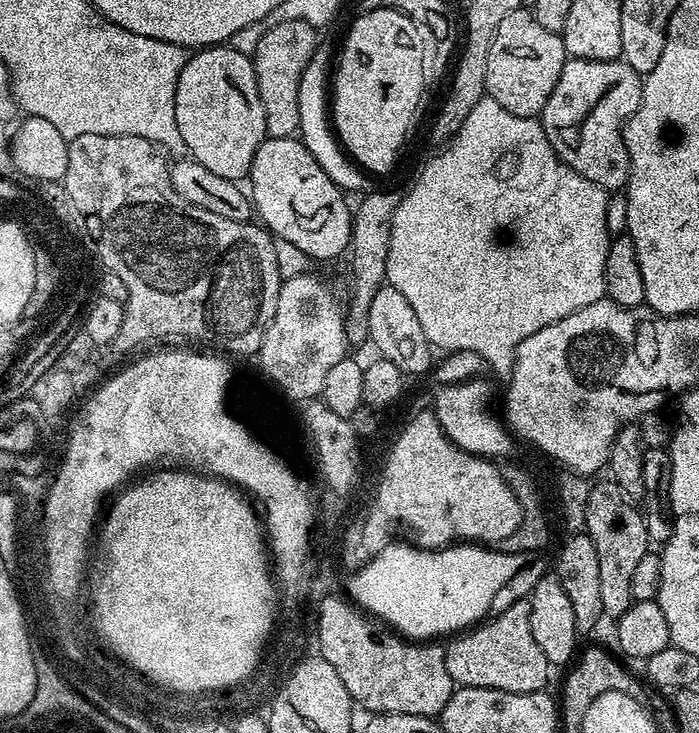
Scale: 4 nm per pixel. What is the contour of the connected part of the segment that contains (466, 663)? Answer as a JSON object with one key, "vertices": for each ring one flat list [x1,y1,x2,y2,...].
{"vertices":[[528,599,514,601,493,620,490,619,485,619,479,626,457,635,457,640,444,648,446,670,450,670,453,685,465,688,497,688,507,692,539,692,547,689,550,665,530,631]]}

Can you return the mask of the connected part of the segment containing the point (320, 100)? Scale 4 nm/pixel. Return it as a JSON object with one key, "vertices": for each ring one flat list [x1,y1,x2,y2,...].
{"vertices":[[321,39,314,52,314,57,311,58,309,66,306,66,306,71,302,74,301,85,298,86,298,108,299,108,299,139,310,154,314,155,314,160,318,162,318,166,326,171,326,176,332,182,341,188,341,191,351,194,362,194,371,189,371,180,358,167,340,147,338,139,336,139,335,131,331,126,330,114,328,111,328,87,330,84,330,67,334,58,334,48,332,52,332,44,328,40]]}

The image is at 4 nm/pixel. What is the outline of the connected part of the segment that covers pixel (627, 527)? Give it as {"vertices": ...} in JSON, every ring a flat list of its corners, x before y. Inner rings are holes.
{"vertices":[[604,478,601,484,593,483,589,490,585,529,587,536,594,542,594,551,598,554,602,610,608,618,619,618,633,604,630,586,634,570,642,559,642,554,650,551,643,511,632,504,635,503,626,498,618,485,608,478]]}

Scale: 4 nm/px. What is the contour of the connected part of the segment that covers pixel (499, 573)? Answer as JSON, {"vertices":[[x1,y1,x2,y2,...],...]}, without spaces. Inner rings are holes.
{"vertices":[[403,542,396,546,386,546,384,554,376,557,378,562,390,566,390,619,392,627,401,635,414,640,438,638,440,634,457,633,479,623,504,586,518,575,530,561,526,553,502,553,496,548,486,550,478,544,455,544,441,549,408,546]]}

